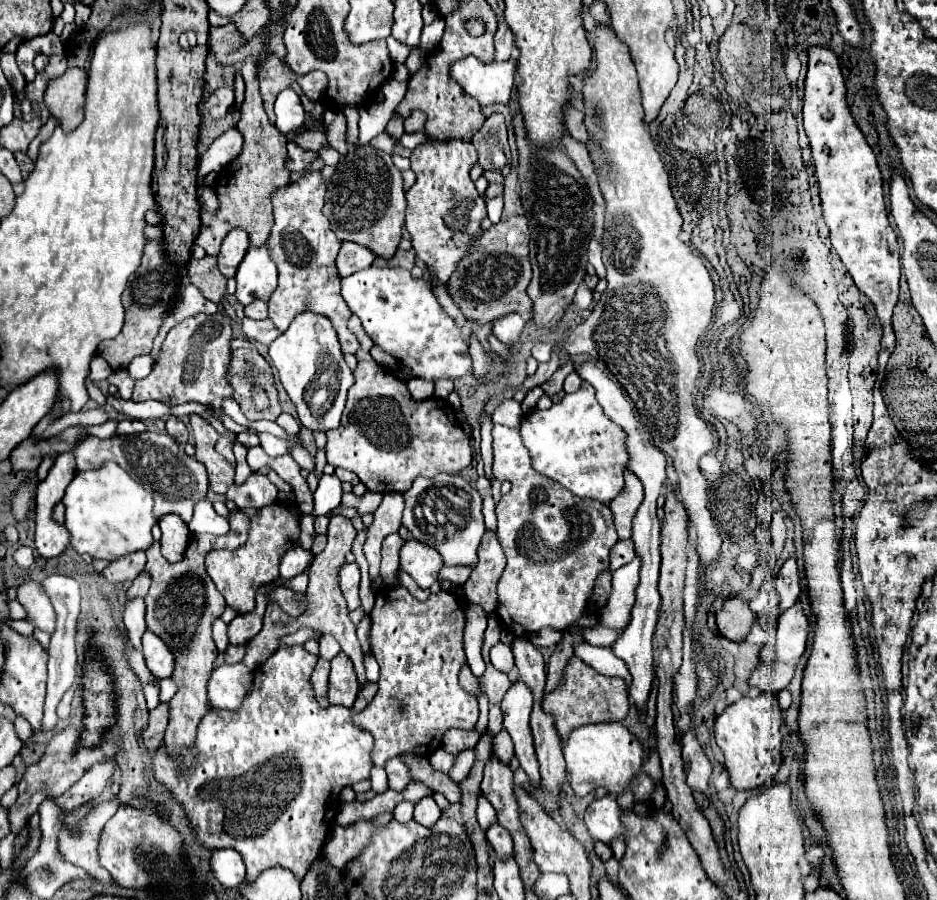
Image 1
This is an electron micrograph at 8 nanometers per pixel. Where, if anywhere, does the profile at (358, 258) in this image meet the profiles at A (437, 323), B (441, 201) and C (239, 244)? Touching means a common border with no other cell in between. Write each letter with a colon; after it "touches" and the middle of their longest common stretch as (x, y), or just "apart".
A: touches (357, 271)
B: apart
C: apart

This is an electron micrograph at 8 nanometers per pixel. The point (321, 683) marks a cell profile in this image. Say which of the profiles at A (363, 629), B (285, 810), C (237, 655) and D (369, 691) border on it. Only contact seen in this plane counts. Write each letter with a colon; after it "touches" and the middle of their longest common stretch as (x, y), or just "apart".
A: apart
B: touches (313, 688)
C: apart
D: apart

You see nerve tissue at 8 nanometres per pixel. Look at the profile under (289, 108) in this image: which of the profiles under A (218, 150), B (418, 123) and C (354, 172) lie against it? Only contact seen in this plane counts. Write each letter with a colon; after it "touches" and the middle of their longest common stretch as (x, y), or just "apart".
A: apart
B: apart
C: apart

